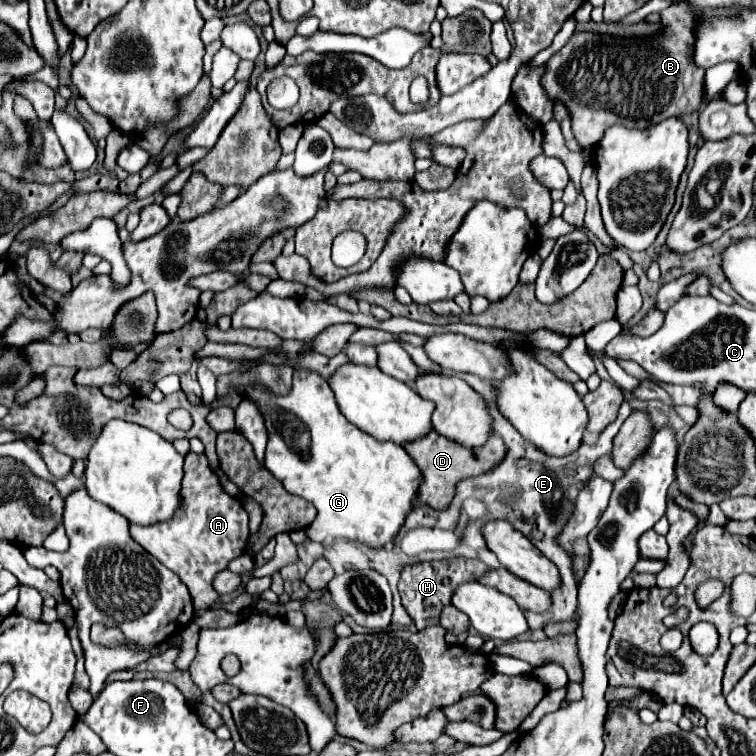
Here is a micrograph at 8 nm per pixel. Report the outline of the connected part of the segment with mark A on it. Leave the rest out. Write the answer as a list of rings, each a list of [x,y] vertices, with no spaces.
[[[188,453],[182,477],[182,509],[168,521],[138,527],[130,523],[130,535],[150,555],[154,555],[164,567],[174,571],[190,591],[194,609],[208,609],[218,601],[218,593],[212,587],[216,573],[224,571],[228,563],[246,553],[248,545],[248,515],[238,499],[224,493],[218,477],[208,467],[206,455]]]

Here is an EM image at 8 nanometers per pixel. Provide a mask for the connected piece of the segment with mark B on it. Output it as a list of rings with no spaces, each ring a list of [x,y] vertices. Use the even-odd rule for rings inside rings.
[[[662,11],[660,13],[660,25],[662,25],[662,31],[652,35],[652,37],[614,37],[614,35],[606,35],[606,33],[594,33],[594,31],[580,31],[580,33],[574,33],[570,37],[570,41],[558,51],[554,53],[548,61],[546,61],[546,71],[544,71],[544,79],[542,79],[542,87],[548,91],[548,97],[556,103],[564,103],[568,113],[570,113],[570,119],[572,119],[572,131],[574,131],[574,137],[576,141],[580,143],[582,149],[592,149],[604,135],[604,131],[612,125],[622,125],[622,127],[628,127],[628,129],[646,129],[648,125],[656,125],[660,123],[662,119],[670,117],[670,115],[684,115],[684,113],[690,113],[690,111],[698,111],[702,107],[702,83],[704,83],[704,71],[700,71],[694,63],[692,63],[692,47],[694,47],[694,27],[696,23],[694,21],[680,21],[680,13],[670,13],[670,11]]]

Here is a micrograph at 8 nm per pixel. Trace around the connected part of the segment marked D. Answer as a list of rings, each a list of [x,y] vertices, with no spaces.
[[[430,431],[420,439],[402,443],[402,447],[412,457],[412,461],[420,467],[420,473],[422,473],[422,483],[418,487],[416,499],[434,509],[448,507],[448,503],[452,501],[452,495],[454,495],[454,487],[460,479],[482,475],[484,471],[496,467],[496,463],[500,463],[500,459],[504,459],[504,443],[496,433],[492,433],[482,447],[474,447],[474,449],[466,449],[466,447],[458,445],[456,441],[442,437],[436,431]]]

